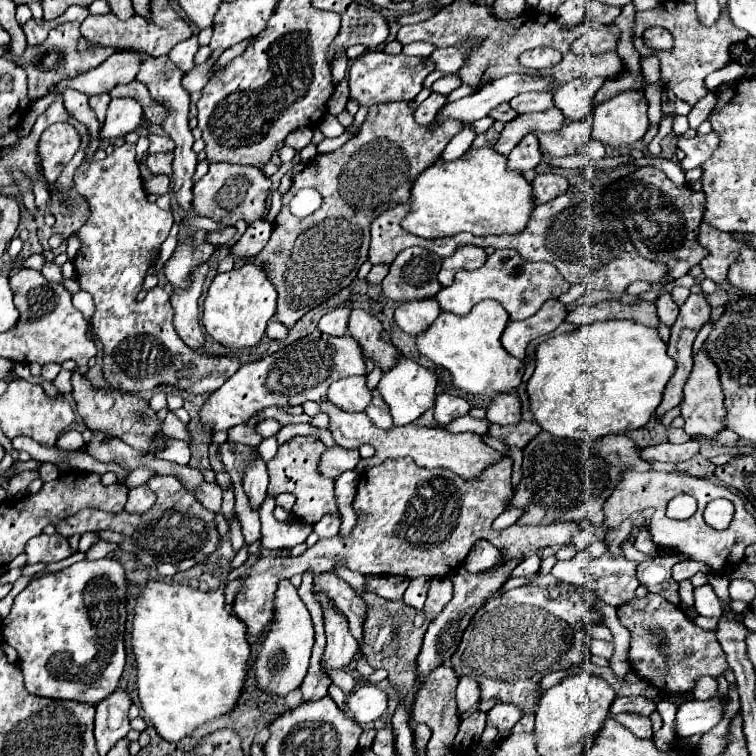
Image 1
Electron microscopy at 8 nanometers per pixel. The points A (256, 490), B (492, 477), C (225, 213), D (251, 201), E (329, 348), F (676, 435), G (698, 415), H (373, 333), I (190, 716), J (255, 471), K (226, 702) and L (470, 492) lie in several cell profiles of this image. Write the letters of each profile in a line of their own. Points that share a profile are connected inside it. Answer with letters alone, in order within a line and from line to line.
A J
B L
C D
E
F
G
H
I K

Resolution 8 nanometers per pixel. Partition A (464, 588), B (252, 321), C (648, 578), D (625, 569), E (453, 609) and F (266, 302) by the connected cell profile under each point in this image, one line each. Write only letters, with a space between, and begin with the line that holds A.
A E
B F
C
D

